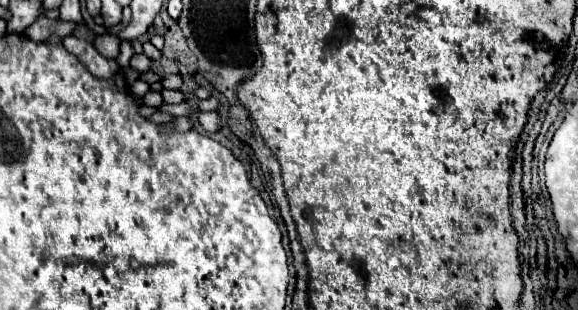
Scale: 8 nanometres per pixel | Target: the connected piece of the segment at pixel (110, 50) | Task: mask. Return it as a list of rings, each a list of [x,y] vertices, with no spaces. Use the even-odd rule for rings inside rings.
[[[114,34],[97,35],[94,40],[96,49],[109,59],[116,59],[120,52],[121,40]]]

